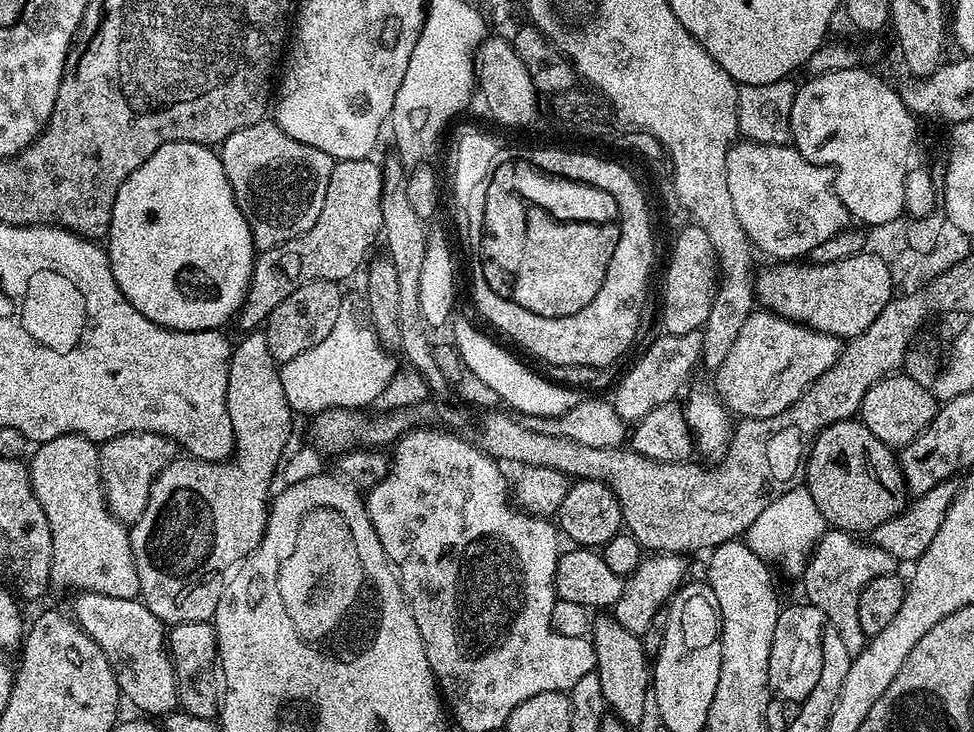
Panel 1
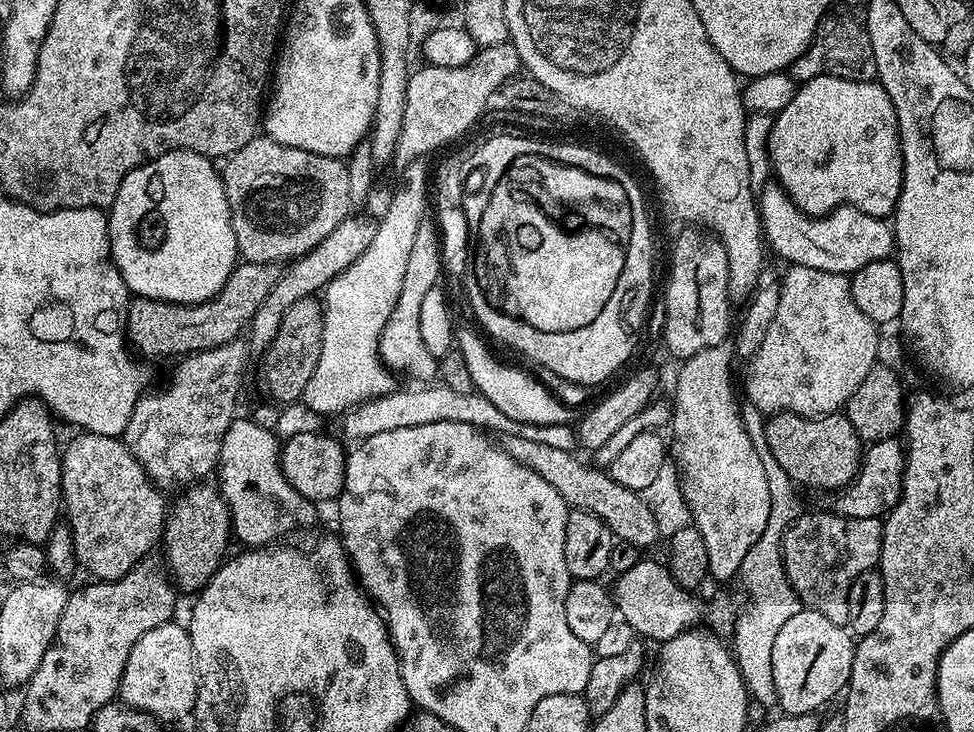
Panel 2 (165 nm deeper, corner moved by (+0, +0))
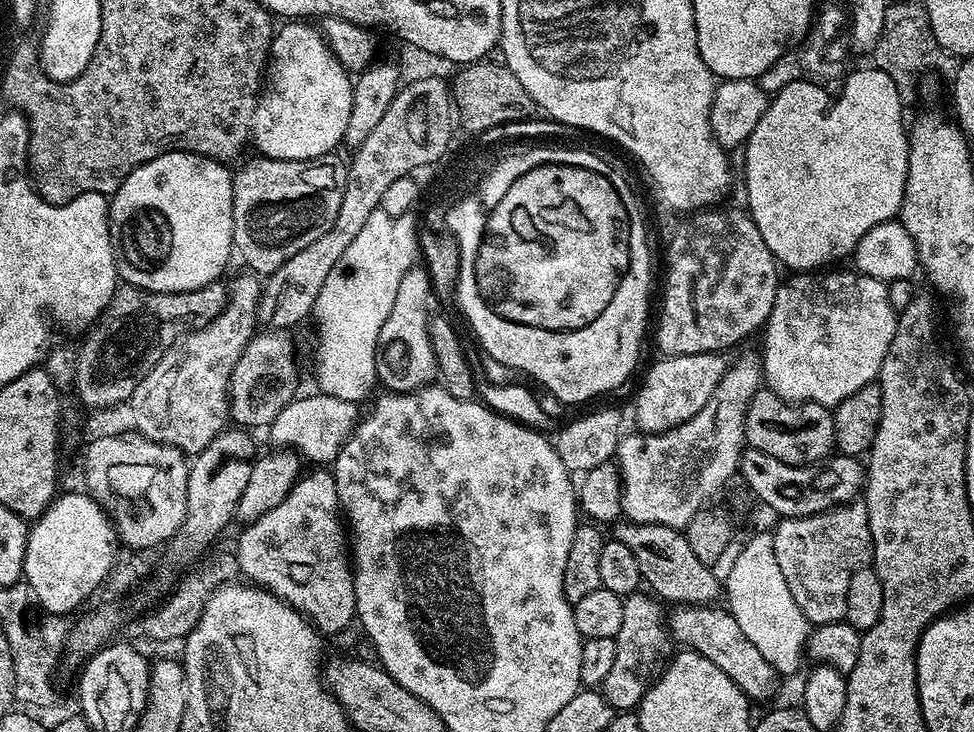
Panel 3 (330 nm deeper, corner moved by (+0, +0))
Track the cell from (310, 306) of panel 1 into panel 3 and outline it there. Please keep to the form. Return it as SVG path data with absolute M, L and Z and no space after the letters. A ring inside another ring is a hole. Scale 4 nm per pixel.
M260 330L242 350L242 358L234 365L234 374L228 376L228 415L233 425L245 430L271 429L274 418L286 410L290 401L297 399L296 387L300 384L300 368L296 365L296 344L284 330Z

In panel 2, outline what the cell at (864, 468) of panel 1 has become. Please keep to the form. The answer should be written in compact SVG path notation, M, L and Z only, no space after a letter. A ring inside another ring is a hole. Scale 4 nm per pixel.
M778 412L767 417L765 430L774 457L801 489L817 488L836 494L847 488L860 472L862 441L847 415L805 418L793 412Z

